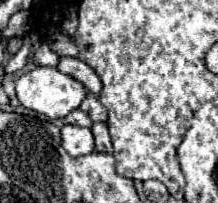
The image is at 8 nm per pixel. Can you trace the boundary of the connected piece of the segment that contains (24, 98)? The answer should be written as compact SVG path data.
M36 66L32 72L22 74L16 80L16 96L18 96L20 104L28 110L46 114L48 118L66 118L86 98L86 88L78 80L74 80L72 76L62 74L58 68Z

